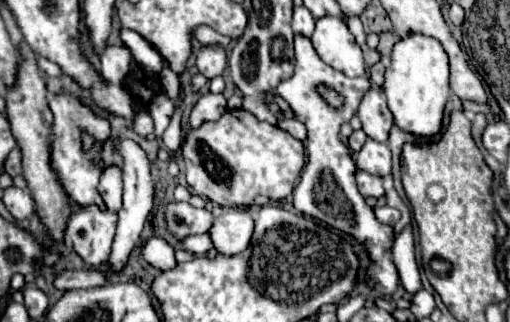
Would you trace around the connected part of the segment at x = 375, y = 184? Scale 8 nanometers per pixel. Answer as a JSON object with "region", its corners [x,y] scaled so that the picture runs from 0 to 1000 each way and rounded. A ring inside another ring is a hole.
{"region":[[[714,528],[698,534],[698,565],[702,565],[702,590],[710,609],[753,609],[753,578],[749,578],[749,553],[737,540],[718,540]]]}

